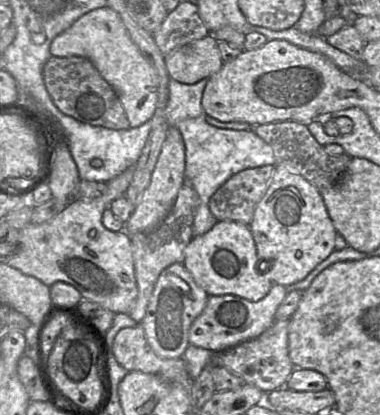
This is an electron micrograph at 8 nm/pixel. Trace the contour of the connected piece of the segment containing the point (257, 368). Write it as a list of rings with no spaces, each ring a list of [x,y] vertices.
[[[289,319],[275,320],[260,336],[242,342],[231,349],[215,352],[209,364],[229,370],[244,383],[257,387],[265,394],[285,387],[295,369],[288,352],[288,326]]]

